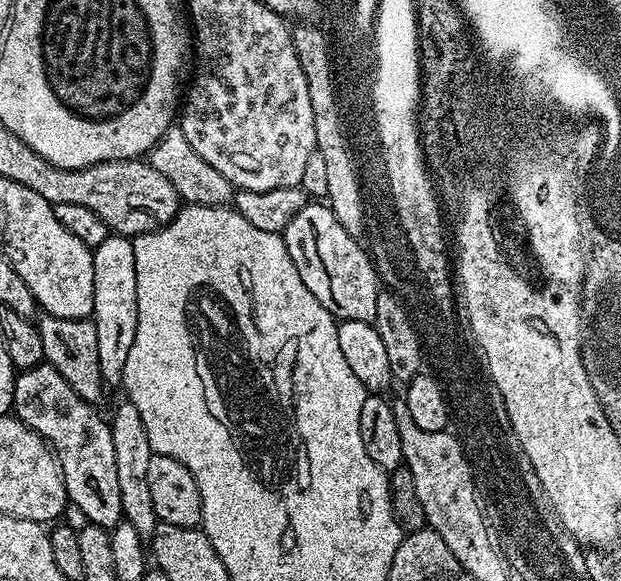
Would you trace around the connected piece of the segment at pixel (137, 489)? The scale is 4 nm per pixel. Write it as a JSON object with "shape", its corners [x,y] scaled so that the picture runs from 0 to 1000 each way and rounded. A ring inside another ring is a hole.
{"shape":[[[195,690],[180,721],[177,714],[177,733],[184,752],[184,795],[190,806],[190,849],[196,849],[198,895],[216,904],[216,910],[222,910],[233,931],[243,929],[254,895],[242,857],[242,833],[235,828],[242,809],[242,787],[248,781],[242,752],[235,752],[235,731],[229,731],[229,716],[213,694]]]}

